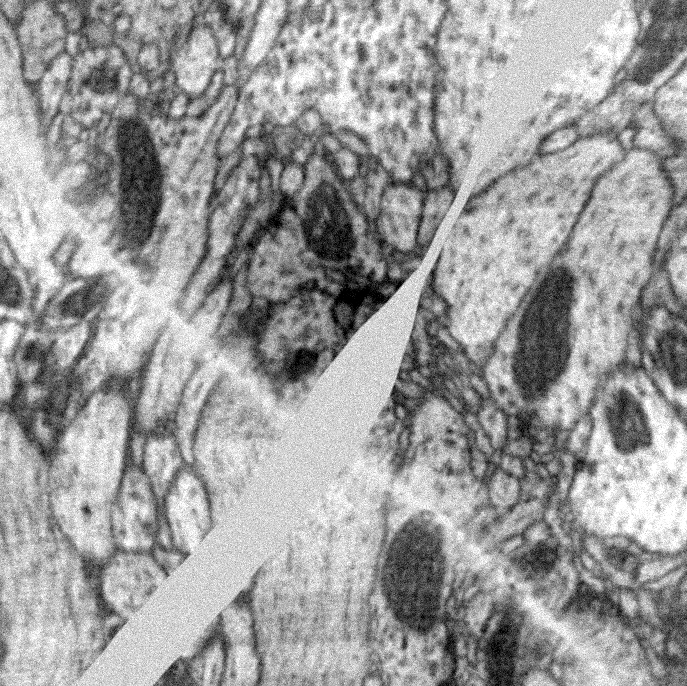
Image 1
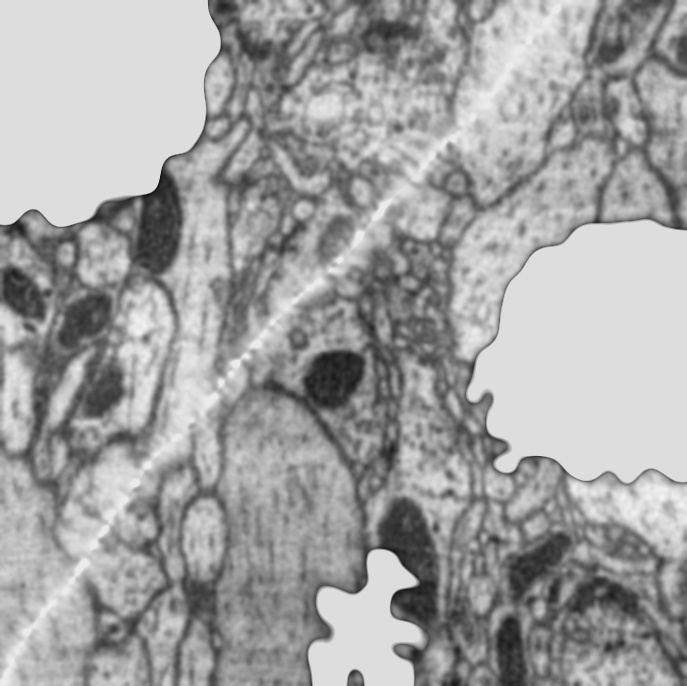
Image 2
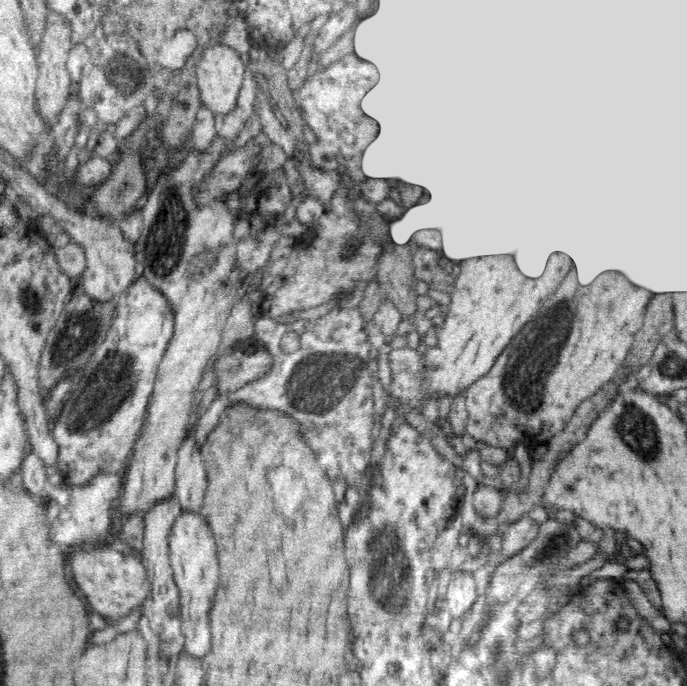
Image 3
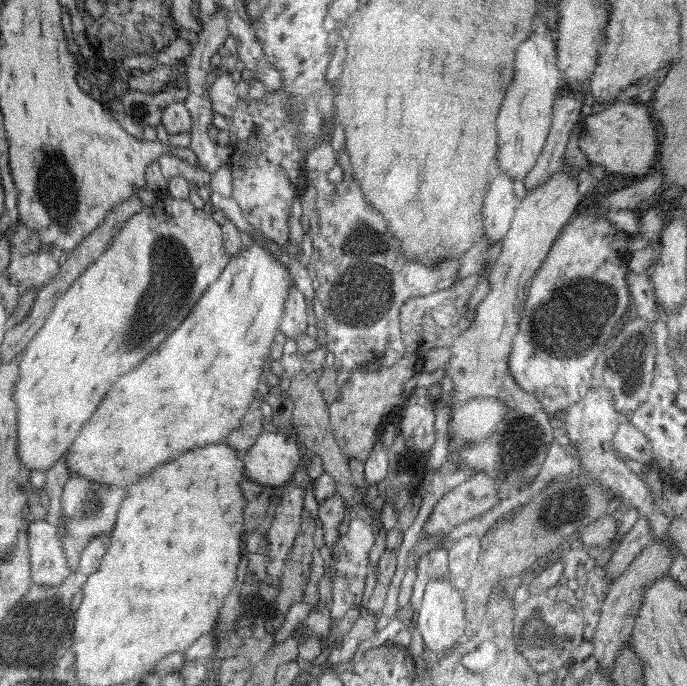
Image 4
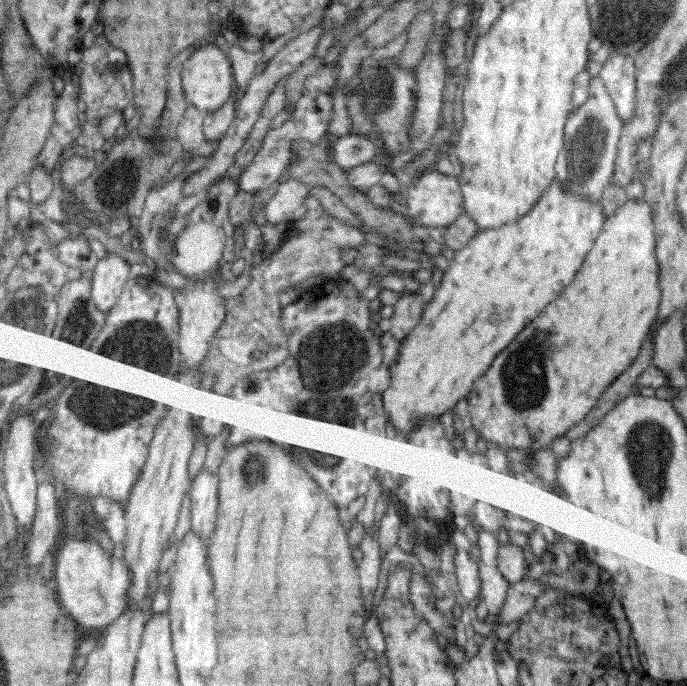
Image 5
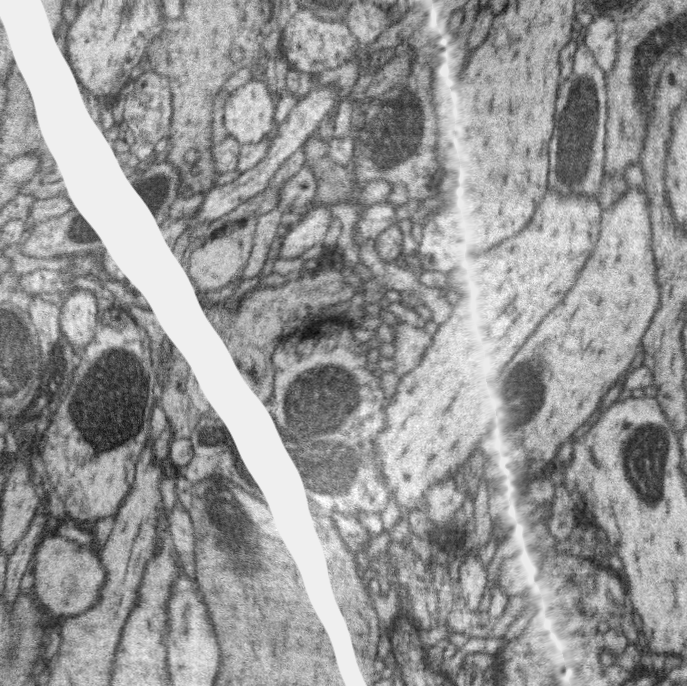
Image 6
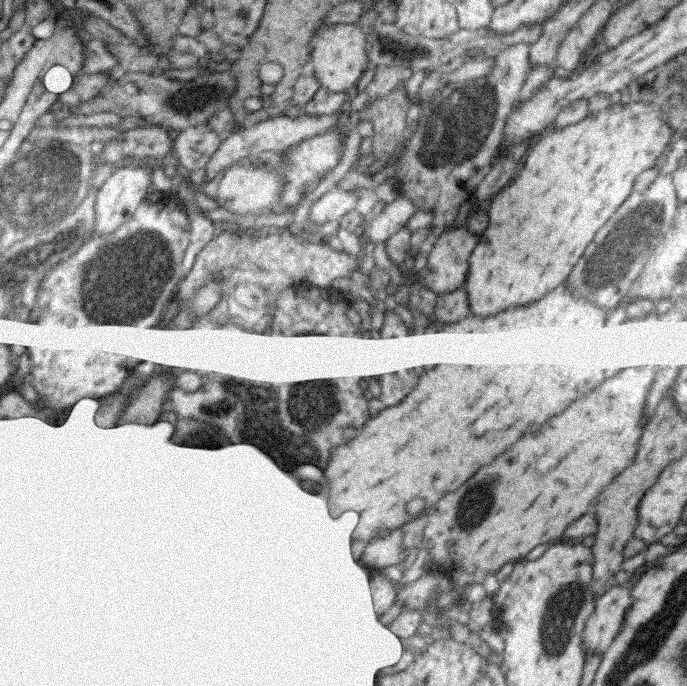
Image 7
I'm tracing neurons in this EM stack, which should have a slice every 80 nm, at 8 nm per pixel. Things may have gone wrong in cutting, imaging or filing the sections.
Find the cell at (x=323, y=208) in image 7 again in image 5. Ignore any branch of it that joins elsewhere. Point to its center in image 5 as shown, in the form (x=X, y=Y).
(x=292, y=194)

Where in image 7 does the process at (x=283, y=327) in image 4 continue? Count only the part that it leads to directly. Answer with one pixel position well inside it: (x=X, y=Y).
(x=398, y=377)

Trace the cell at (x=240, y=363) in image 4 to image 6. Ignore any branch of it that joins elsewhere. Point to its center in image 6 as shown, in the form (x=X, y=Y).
(x=490, y=309)

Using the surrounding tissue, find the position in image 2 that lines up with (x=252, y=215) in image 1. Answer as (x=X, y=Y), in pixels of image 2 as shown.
(x=267, y=238)

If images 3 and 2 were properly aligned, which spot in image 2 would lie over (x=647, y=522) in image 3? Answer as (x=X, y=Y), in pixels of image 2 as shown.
(x=647, y=525)

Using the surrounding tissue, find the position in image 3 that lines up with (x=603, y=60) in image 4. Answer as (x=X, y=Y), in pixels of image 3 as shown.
(x=141, y=654)

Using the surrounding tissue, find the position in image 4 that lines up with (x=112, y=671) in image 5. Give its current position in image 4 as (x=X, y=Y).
(x=629, y=64)

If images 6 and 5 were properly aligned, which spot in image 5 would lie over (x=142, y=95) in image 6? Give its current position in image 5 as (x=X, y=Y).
(x=95, y=65)

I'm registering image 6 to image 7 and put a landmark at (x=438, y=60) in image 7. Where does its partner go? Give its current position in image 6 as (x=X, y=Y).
(x=348, y=86)

